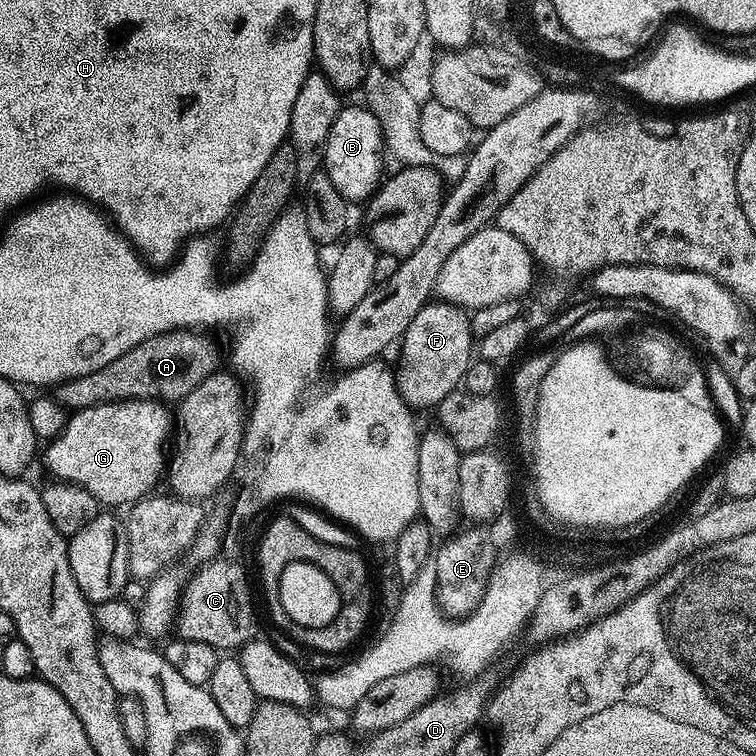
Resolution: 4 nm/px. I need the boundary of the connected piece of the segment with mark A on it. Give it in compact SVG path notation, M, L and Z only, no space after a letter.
M177 330L150 338L134 346L134 350L126 350L122 358L114 358L114 362L102 366L102 370L94 370L94 374L82 374L55 385L54 399L69 413L123 400L184 400L194 386L218 368L215 348L200 336L203 335L194 330Z

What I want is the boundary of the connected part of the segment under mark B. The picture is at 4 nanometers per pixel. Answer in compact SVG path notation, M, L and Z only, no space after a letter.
M352 104L348 108L347 105L341 107L338 118L334 118L334 126L330 126L330 134L322 149L322 168L328 173L330 182L334 182L334 186L338 186L338 194L342 194L349 202L356 202L356 200L364 202L382 183L380 171L384 168L384 160L380 155L385 155L385 152L386 134L382 129L381 117L371 107L359 108L358 105Z

